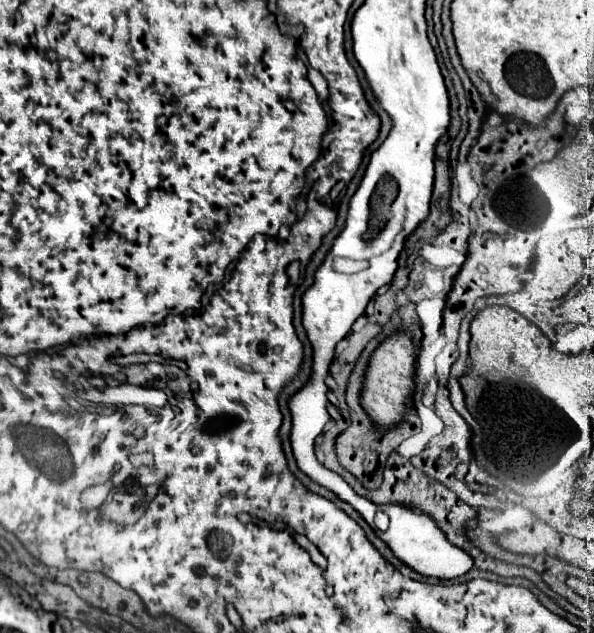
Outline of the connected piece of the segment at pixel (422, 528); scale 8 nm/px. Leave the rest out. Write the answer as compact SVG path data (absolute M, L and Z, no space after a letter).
M392 504L392 514L388 514L388 516L390 516L388 530L386 532L376 530L376 534L412 570L416 570L424 576L436 576L436 578L450 580L450 578L462 576L464 572L468 572L474 566L474 560L464 550L460 550L458 546L448 542L446 534L440 530L440 526L436 526L436 522L430 514L424 514L424 510L418 512L418 510L412 510L410 506Z

